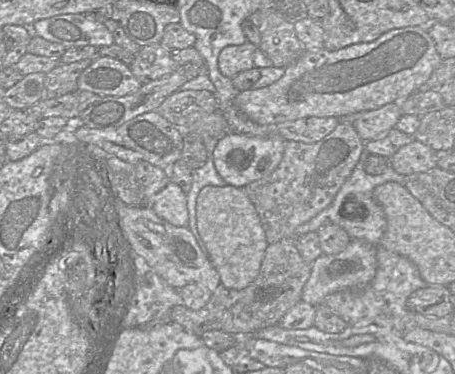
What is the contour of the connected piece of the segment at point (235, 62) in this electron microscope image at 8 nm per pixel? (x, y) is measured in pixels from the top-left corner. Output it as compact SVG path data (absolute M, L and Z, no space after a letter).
M248 40L242 45L226 46L218 56L220 72L226 77L233 78L240 72L253 68L253 54L257 48Z

